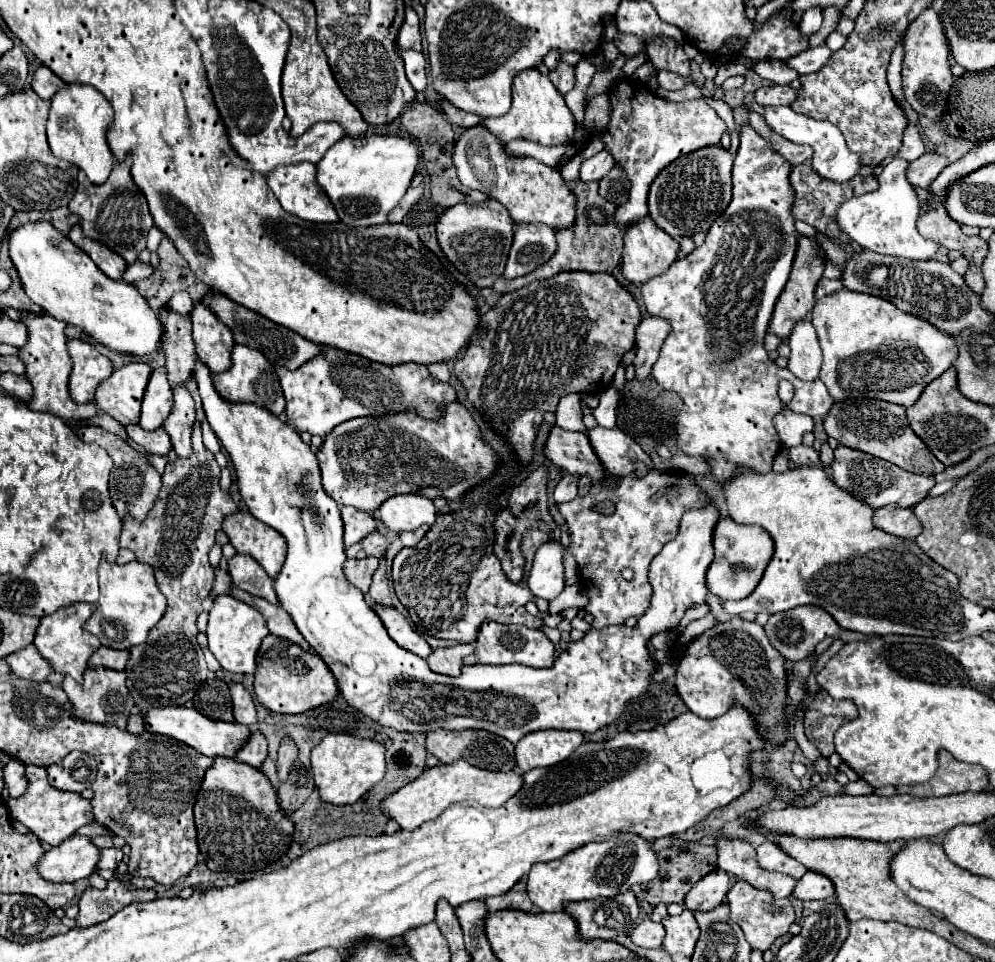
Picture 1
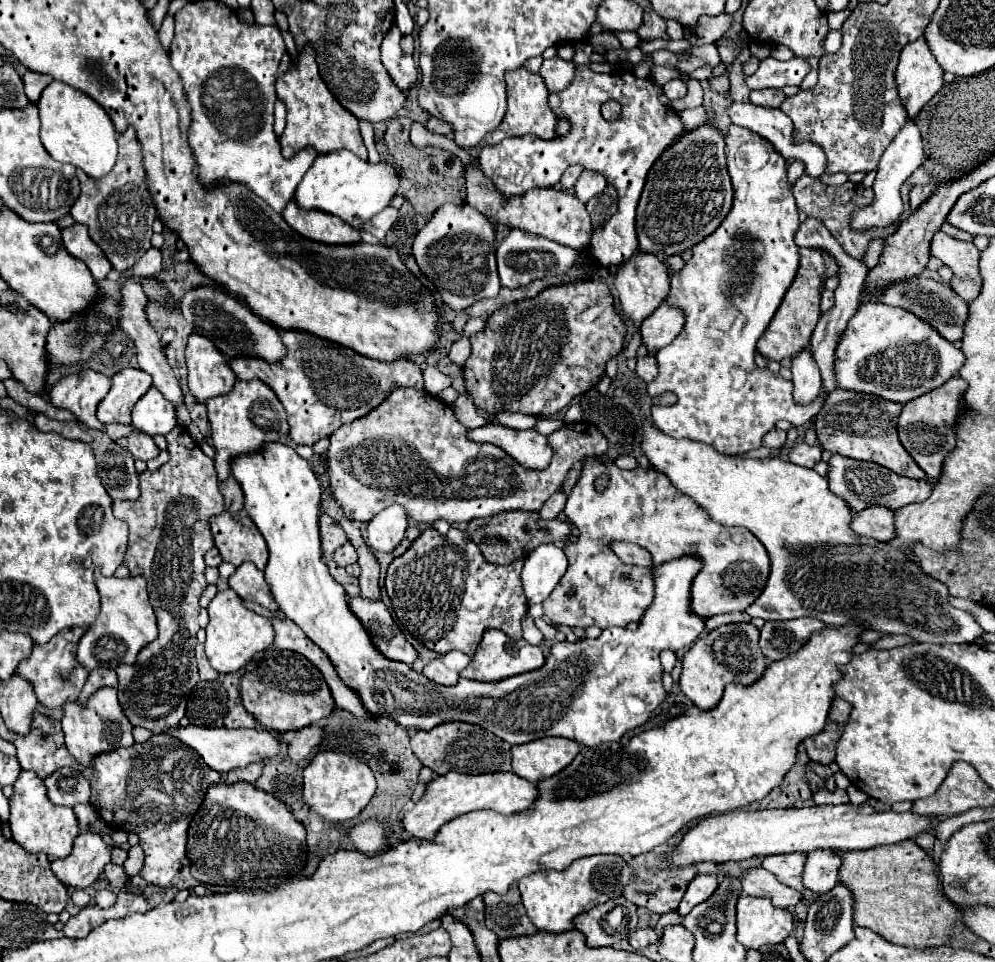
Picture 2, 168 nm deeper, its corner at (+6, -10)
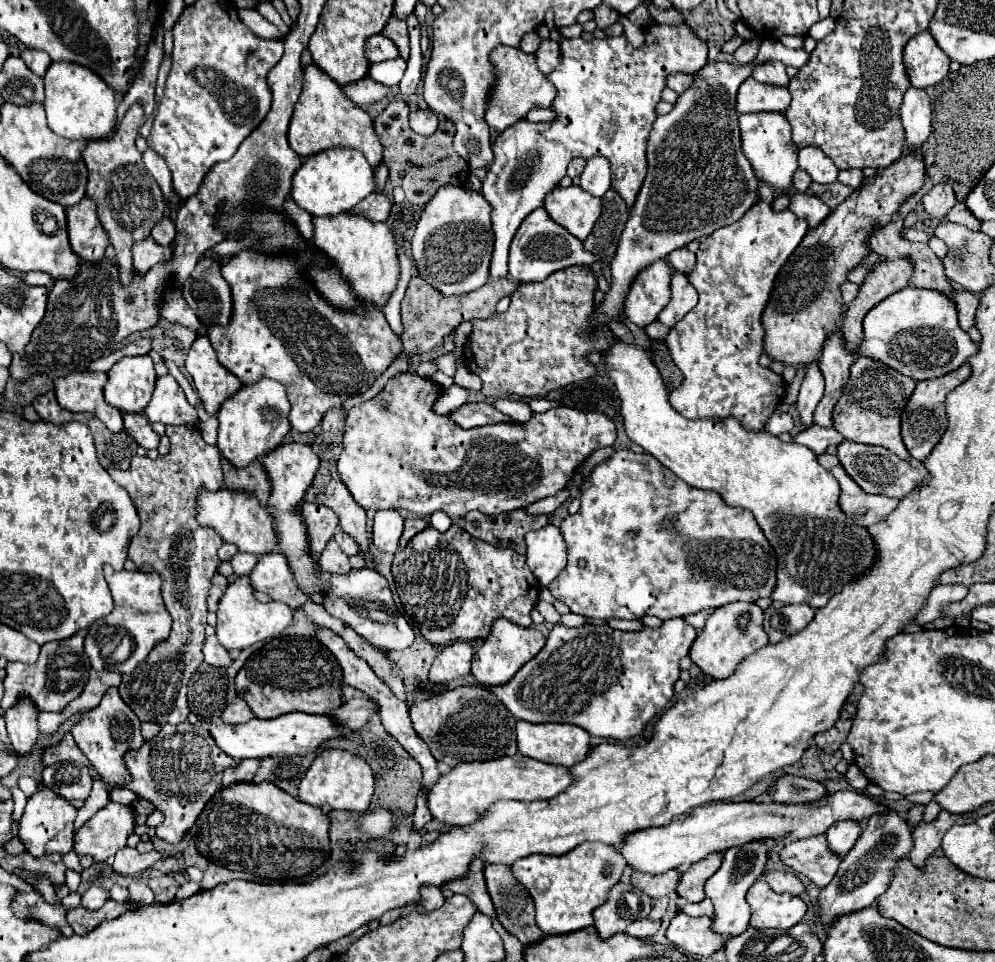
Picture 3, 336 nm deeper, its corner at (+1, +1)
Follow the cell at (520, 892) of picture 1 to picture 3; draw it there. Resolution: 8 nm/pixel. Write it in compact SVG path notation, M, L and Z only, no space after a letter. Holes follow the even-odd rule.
M486 865L484 869L484 877L486 877L486 885L488 885L488 893L492 897L494 909L498 913L498 919L502 923L502 927L512 933L514 937L518 937L522 941L522 945L530 945L534 941L540 941L544 937L544 933L540 933L536 921L534 921L534 903L530 893L524 889L524 885L514 877L510 867L504 865Z

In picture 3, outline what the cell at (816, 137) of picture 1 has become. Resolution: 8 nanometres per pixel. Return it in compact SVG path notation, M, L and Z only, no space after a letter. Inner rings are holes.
M752 77L738 89L736 111L738 113L786 113L790 105L790 93L786 87L760 85Z

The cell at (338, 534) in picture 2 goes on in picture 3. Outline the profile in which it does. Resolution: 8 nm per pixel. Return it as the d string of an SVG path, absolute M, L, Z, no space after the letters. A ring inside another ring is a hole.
M304 503L302 513L308 525L308 535L312 541L312 553L320 555L326 547L326 543L334 537L338 529L338 517L332 513L332 509L324 505L314 505L314 503Z

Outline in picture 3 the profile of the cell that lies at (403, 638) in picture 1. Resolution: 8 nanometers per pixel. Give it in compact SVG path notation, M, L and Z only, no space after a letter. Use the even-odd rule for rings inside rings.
M352 569L352 573L348 575L330 577L330 589L324 597L324 605L330 615L338 617L342 623L352 627L362 639L366 639L372 647L380 649L382 653L406 649L414 643L414 631L394 607L396 603L388 589L388 581L374 569Z

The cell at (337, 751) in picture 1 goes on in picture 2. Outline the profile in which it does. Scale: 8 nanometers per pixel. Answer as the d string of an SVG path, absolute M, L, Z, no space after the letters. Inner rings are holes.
M319 752L303 770L303 802L319 816L331 822L345 822L359 816L375 794L375 776L371 768L353 756L339 752Z

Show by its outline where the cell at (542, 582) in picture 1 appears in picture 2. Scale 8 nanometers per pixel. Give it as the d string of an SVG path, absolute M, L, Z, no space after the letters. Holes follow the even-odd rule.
M553 544L531 550L521 570L521 582L529 604L541 604L559 584L567 570L567 556Z

